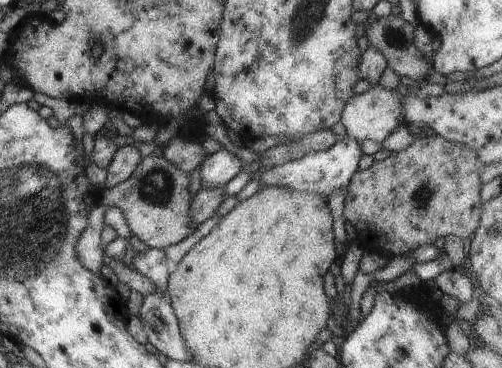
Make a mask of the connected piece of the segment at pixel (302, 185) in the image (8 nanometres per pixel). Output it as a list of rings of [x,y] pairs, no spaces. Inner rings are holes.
[[[343,137],[326,150],[306,153],[299,159],[279,165],[272,165],[264,170],[260,177],[262,185],[288,187],[294,191],[323,194],[328,196],[334,190],[346,188],[352,173],[358,168],[358,160],[362,156],[359,142],[354,138]]]

